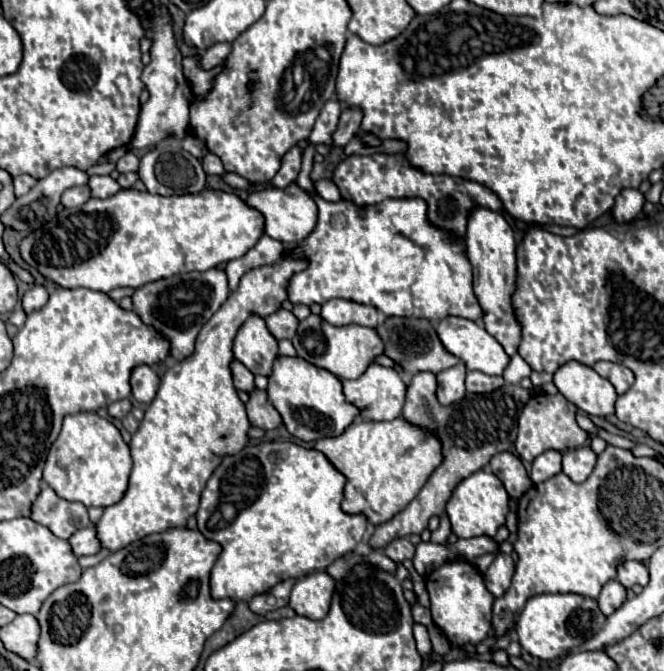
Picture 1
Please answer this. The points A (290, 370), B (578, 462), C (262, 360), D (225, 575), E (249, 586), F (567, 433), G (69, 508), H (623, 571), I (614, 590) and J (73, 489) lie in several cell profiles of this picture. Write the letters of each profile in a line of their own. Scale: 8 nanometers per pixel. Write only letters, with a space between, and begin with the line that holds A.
A
B
C
D E
F
G
H
I
J

